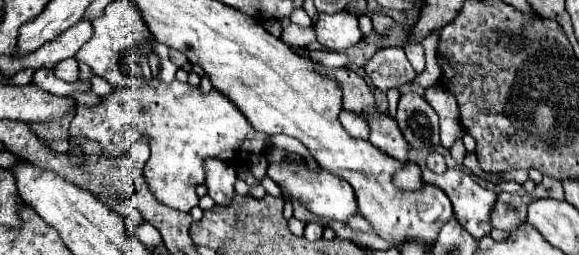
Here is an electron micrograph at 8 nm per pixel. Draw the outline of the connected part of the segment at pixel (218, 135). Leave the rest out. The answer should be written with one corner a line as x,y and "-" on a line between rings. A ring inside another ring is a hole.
178,80
172,84
162,82
158,88
118,90
104,96
100,106
78,106
70,134
98,142
108,158
122,156
132,141
145,134
150,136
152,154
146,164
146,184
158,202
180,212
190,212
198,206
196,186
206,178
208,158
238,162
240,166
250,154
264,154
270,146
268,136
254,130
224,94
214,88
206,94
200,86

